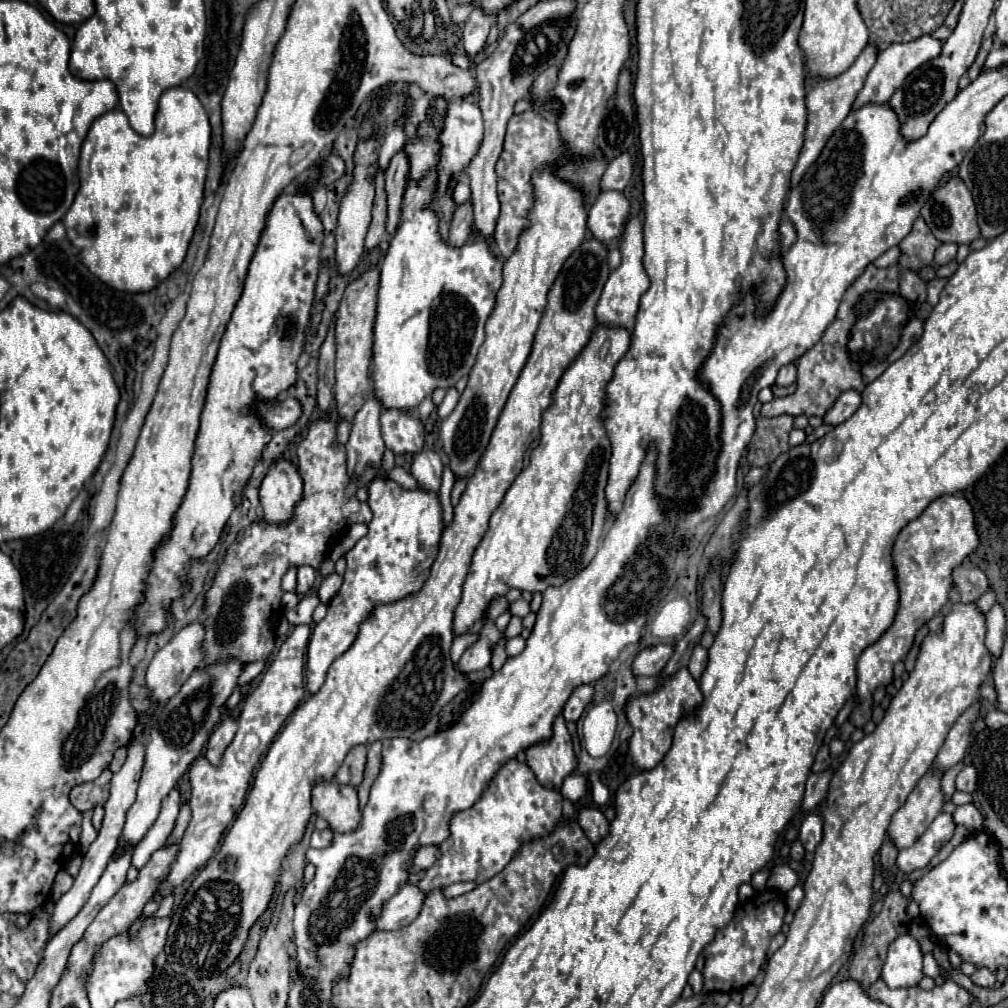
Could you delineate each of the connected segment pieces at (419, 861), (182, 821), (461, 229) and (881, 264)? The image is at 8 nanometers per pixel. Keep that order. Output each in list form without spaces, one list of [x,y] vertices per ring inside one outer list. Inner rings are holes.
[[[422,846],[416,851],[408,870],[410,874],[413,874],[421,869],[427,869],[440,857],[441,852],[437,846]]]
[[[184,802],[184,804],[180,806],[180,816],[178,816],[178,820],[176,820],[176,828],[172,830],[172,834],[170,834],[170,838],[168,838],[168,844],[182,838],[184,830],[186,830],[188,824],[190,824],[190,818],[192,818],[192,810],[190,810],[188,802]]]
[[[466,202],[462,204],[450,222],[450,236],[448,236],[448,244],[454,248],[460,248],[468,242],[470,236],[470,228],[472,228],[472,204]]]
[[[894,246],[894,248],[890,248],[888,252],[884,252],[880,258],[876,258],[872,264],[874,264],[876,268],[888,268],[888,266],[898,264],[898,262],[900,262],[900,256],[902,256],[900,248],[898,248],[898,246]]]

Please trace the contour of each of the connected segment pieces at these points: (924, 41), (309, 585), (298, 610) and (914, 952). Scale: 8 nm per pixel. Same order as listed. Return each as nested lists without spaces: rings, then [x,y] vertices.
[[[924,34],[924,36],[920,36],[920,38],[912,40],[912,42],[890,44],[888,48],[884,48],[884,50],[880,52],[880,56],[878,56],[878,62],[876,62],[874,68],[870,70],[870,74],[868,74],[862,90],[858,92],[858,96],[856,96],[854,104],[852,104],[852,112],[860,110],[860,108],[866,106],[866,104],[886,104],[886,102],[890,100],[890,96],[894,94],[894,90],[904,82],[904,78],[906,78],[912,70],[916,70],[920,64],[936,58],[936,56],[940,54],[940,48],[942,48],[942,42],[936,40],[936,38],[932,38],[932,36],[928,36],[928,34]]]
[[[300,566],[298,568],[298,594],[300,596],[304,596],[304,594],[308,594],[308,592],[312,592],[312,588],[314,588],[314,584],[316,584],[316,570],[312,568],[312,566]]]
[[[310,594],[310,596],[304,596],[296,608],[288,610],[286,612],[286,620],[292,624],[292,626],[298,626],[298,624],[312,624],[312,612],[314,608],[320,604],[318,596],[316,594]]]
[[[910,934],[898,936],[888,948],[882,980],[890,988],[912,988],[918,986],[922,978],[922,950],[918,940]]]

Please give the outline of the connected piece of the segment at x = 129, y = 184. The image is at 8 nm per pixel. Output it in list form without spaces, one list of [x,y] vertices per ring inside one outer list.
[[[182,86],[168,88],[168,92],[160,96],[156,132],[152,136],[136,134],[126,114],[118,108],[94,120],[82,144],[82,154],[78,162],[80,190],[64,218],[64,226],[68,240],[80,250],[82,264],[96,278],[100,278],[114,290],[138,294],[154,290],[182,264],[194,236],[198,212],[204,198],[208,150],[208,114],[196,94]]]

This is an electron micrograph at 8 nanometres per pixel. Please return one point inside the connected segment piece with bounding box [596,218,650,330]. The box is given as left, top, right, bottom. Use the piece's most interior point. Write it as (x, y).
(617, 307)

